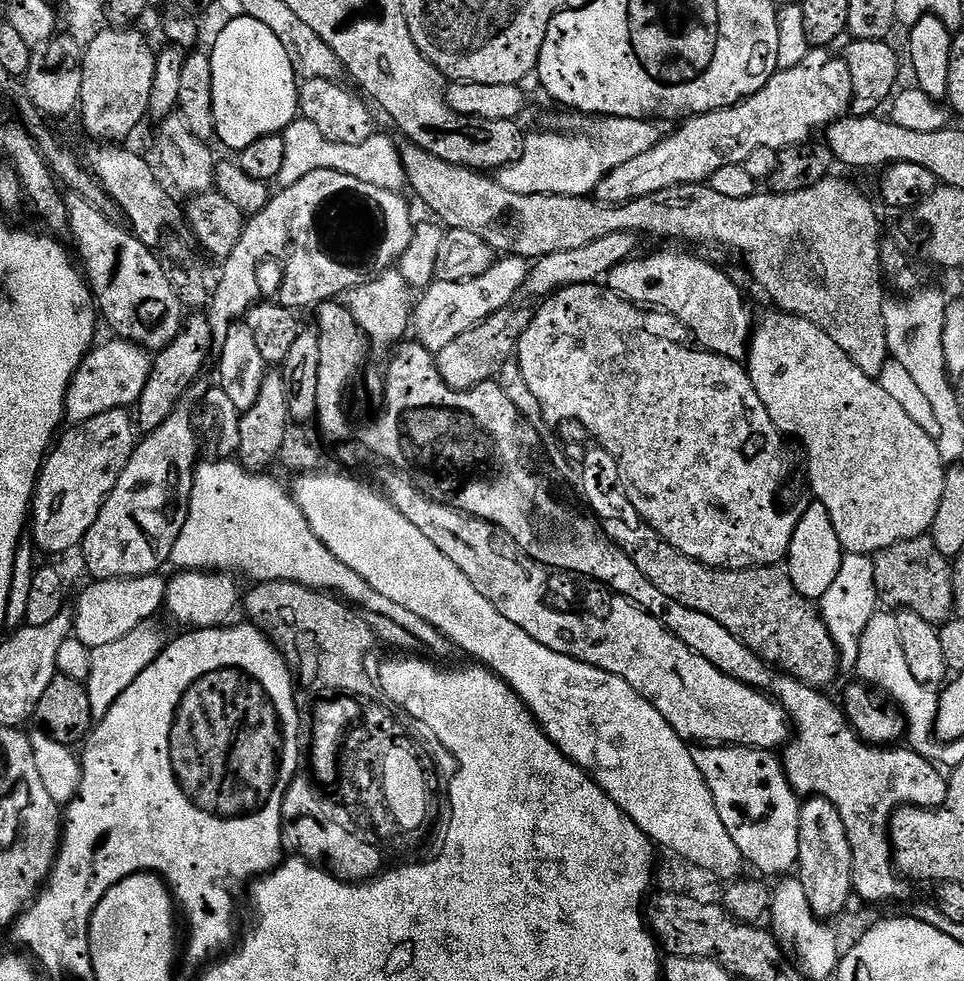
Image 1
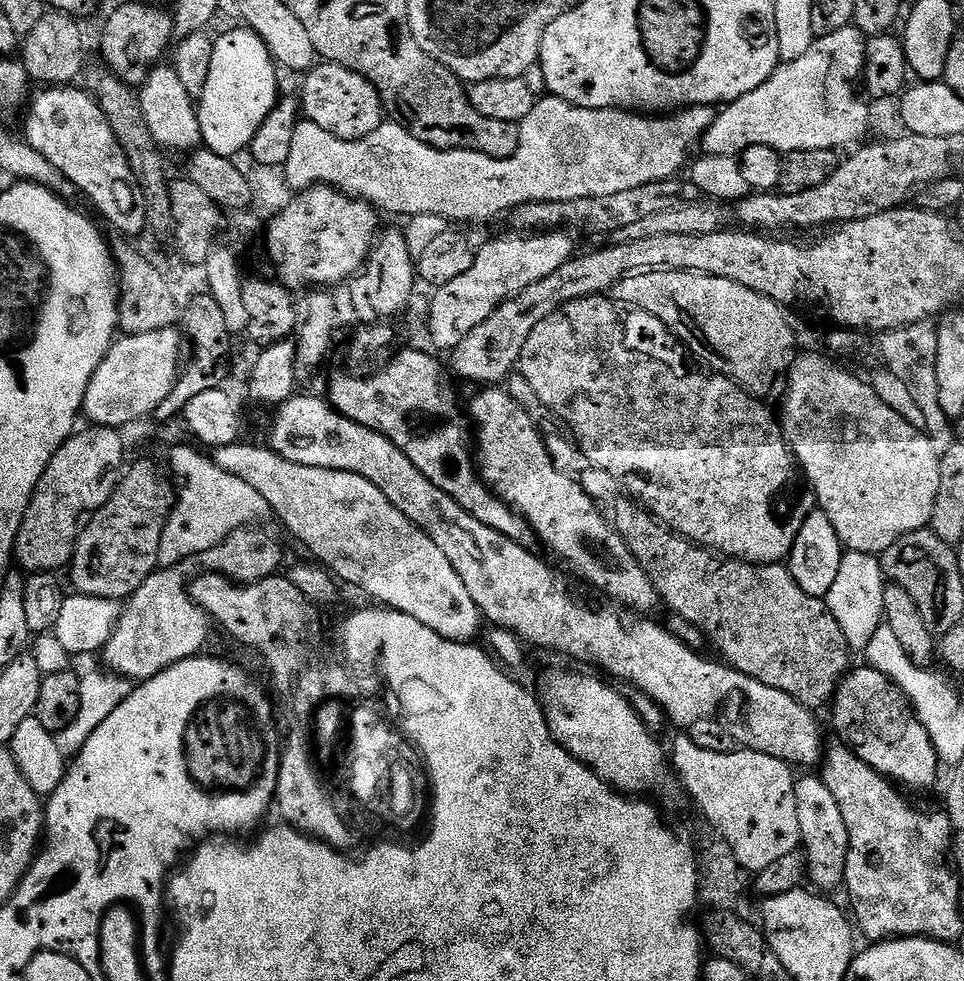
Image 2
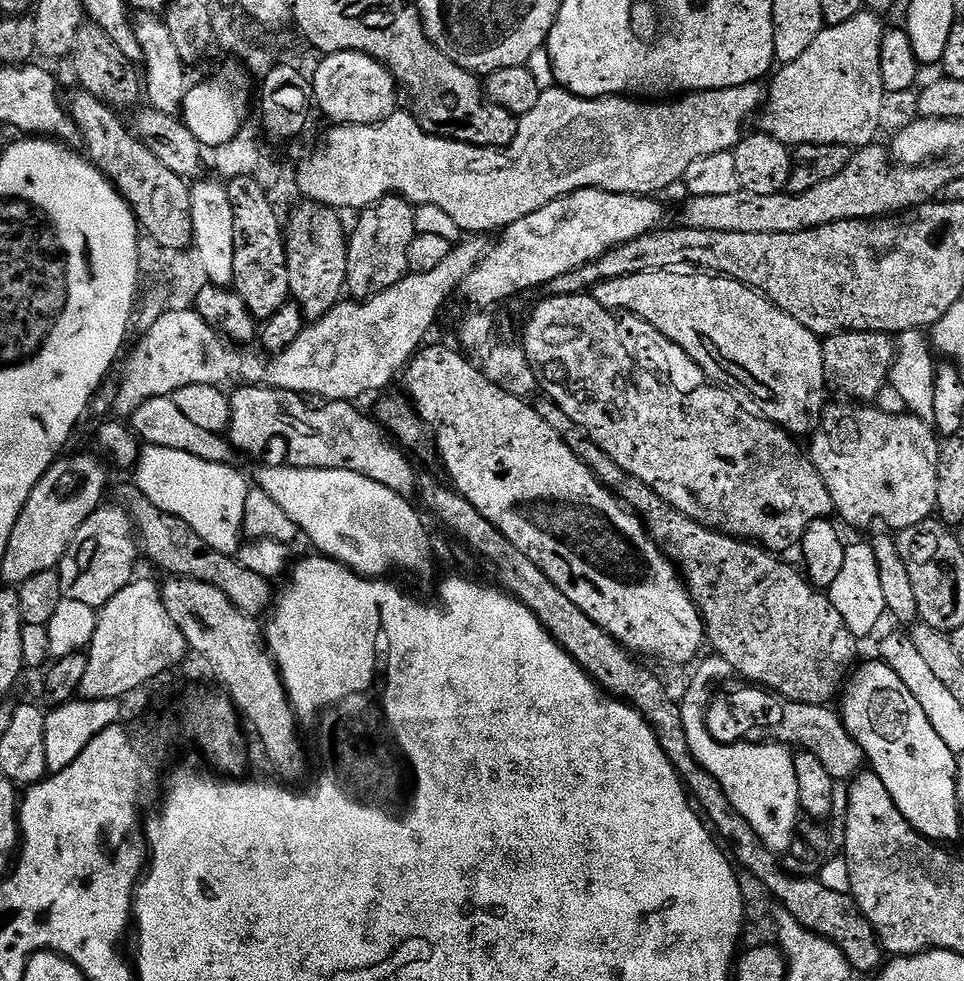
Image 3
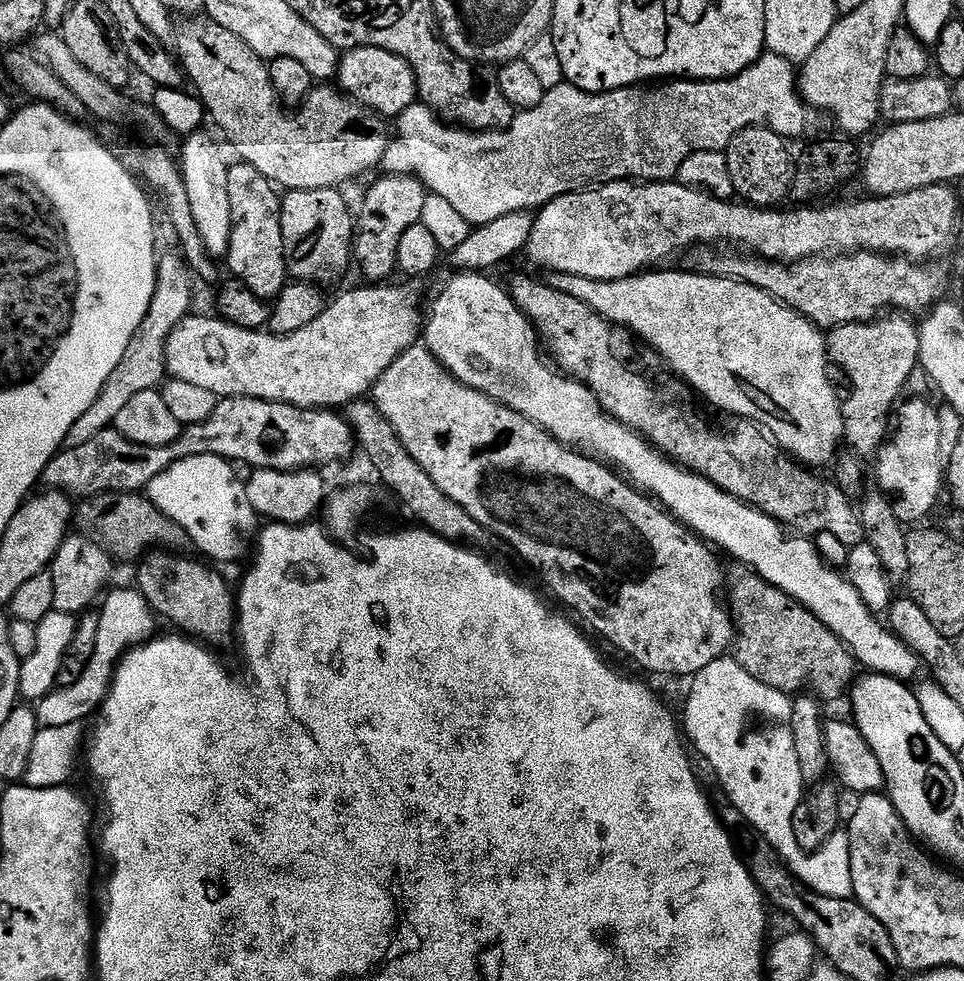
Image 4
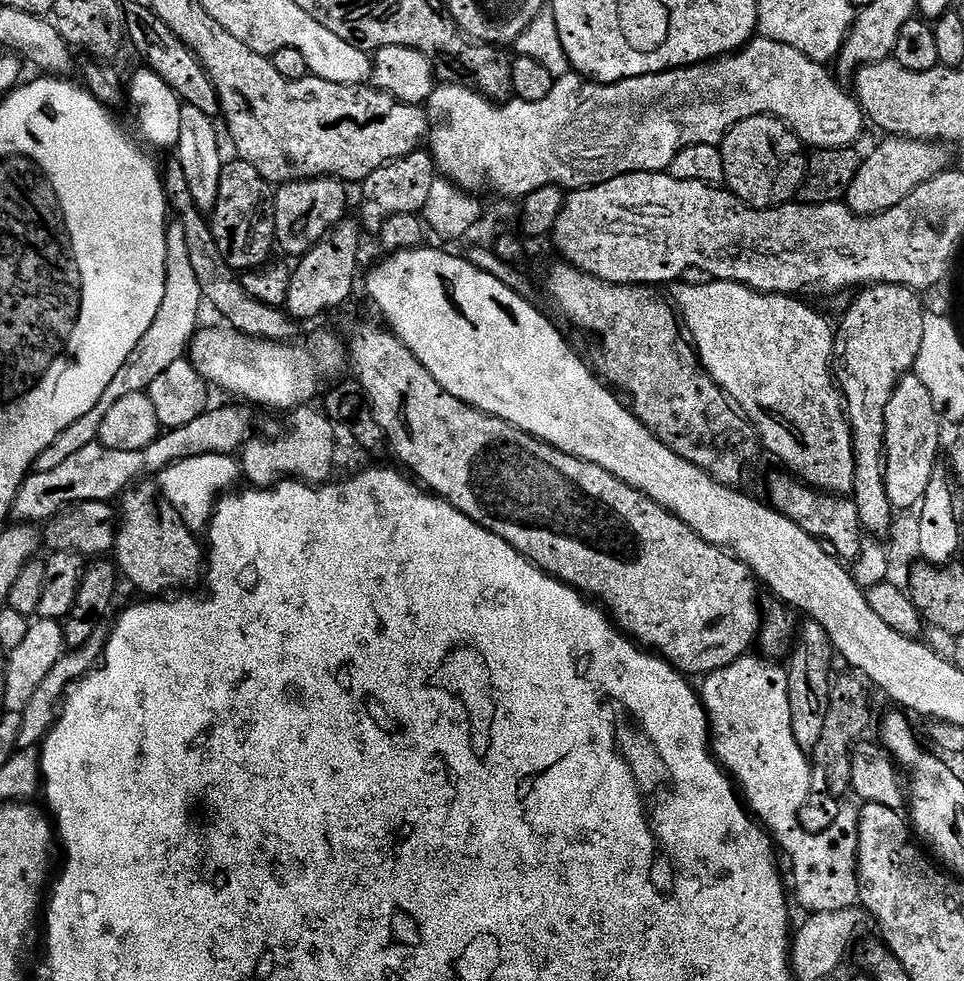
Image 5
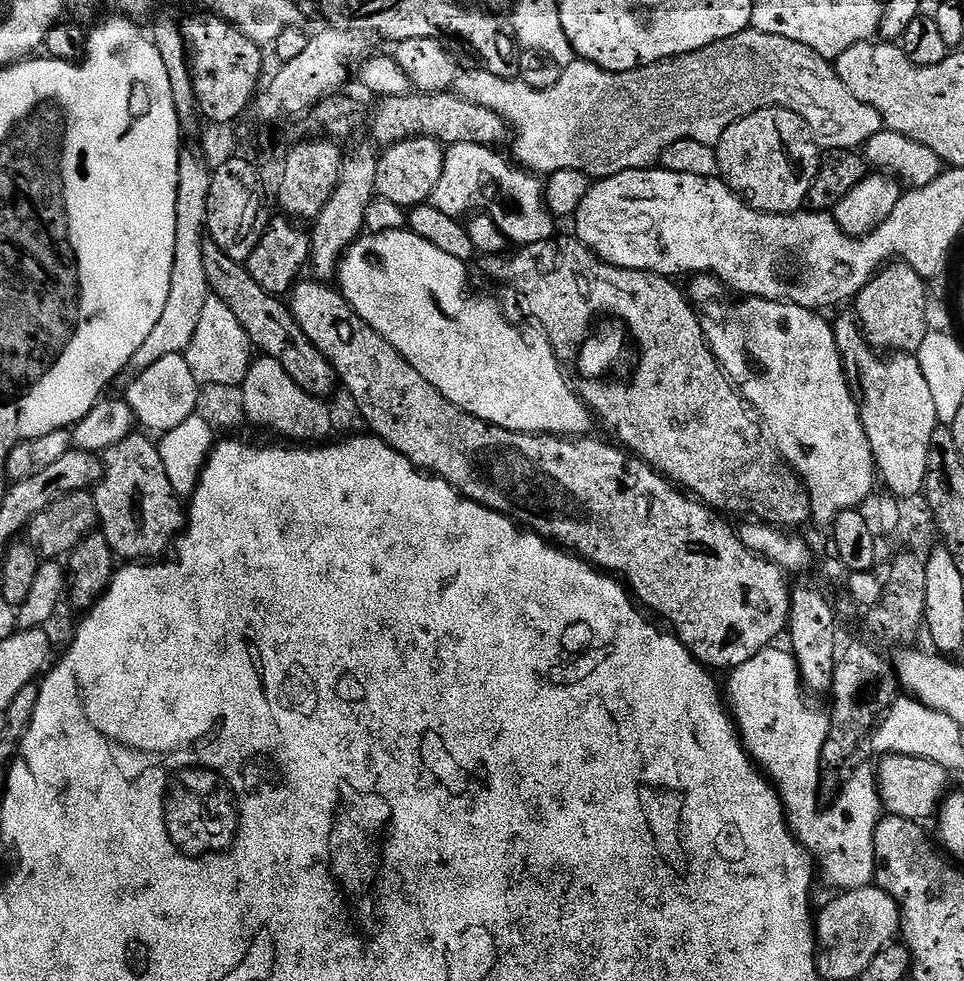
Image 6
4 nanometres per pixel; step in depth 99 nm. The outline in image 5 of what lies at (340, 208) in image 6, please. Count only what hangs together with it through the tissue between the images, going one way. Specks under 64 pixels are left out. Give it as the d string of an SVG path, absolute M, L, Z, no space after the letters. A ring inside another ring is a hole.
M352 218L331 228L304 256L295 261L289 278L289 294L286 297L286 312L292 320L316 320L331 308L340 308L352 296L356 288L356 267L360 264L360 232L362 228Z

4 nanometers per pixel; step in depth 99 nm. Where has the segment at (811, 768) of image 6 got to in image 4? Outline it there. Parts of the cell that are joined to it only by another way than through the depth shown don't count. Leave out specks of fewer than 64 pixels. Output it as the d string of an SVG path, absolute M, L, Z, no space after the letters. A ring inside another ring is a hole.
M731 655L720 656L706 670L691 677L692 689L688 692L688 701L682 712L682 732L690 741L691 747L700 751L700 756L716 771L720 784L724 787L727 803L733 804L744 816L744 823L751 828L776 851L776 855L786 865L789 872L804 887L822 894L826 898L853 899L854 882L850 878L850 838L847 831L838 830L816 852L804 852L798 846L798 838L794 838L794 810L806 795L806 785L802 778L802 770L798 770L798 754L794 751L794 738L791 727L760 728L755 732L748 728L751 716L765 716L768 720L791 721L793 697L782 690L774 690L774 686L766 686L766 682L758 682L754 674L750 674Z

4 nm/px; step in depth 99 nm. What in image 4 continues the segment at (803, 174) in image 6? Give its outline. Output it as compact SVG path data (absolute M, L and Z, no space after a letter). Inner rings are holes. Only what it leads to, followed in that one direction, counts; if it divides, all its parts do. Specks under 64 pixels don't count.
M747 128L742 130L730 142L726 149L730 178L734 181L736 196L741 201L755 206L759 200L769 200L773 206L780 206L785 199L789 199L792 190L792 169L794 167L794 152L791 152L789 141L769 128Z

